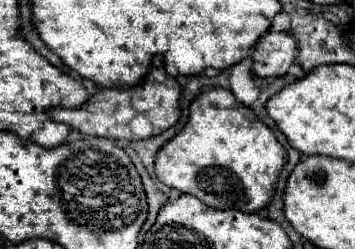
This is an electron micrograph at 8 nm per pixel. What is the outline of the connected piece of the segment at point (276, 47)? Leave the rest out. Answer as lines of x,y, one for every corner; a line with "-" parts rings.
267,31
259,37
259,41
253,47
251,59
253,59
253,73
259,79
267,77
283,77
289,67
295,61
295,47
297,43
289,33
275,33

